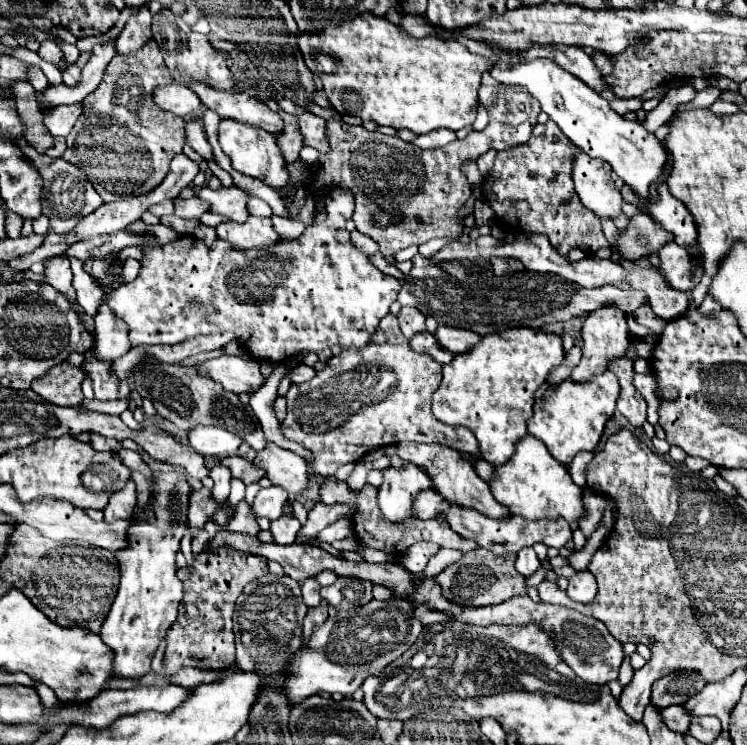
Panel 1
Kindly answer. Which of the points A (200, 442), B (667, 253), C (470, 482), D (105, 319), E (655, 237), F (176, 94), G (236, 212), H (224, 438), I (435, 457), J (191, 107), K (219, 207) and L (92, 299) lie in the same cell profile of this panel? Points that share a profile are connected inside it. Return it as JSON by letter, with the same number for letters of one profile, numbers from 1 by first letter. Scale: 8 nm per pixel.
{"A":1,"B":2,"C":3,"D":4,"E":5,"F":6,"G":7,"H":1,"I":3,"J":6,"K":7,"L":8}

